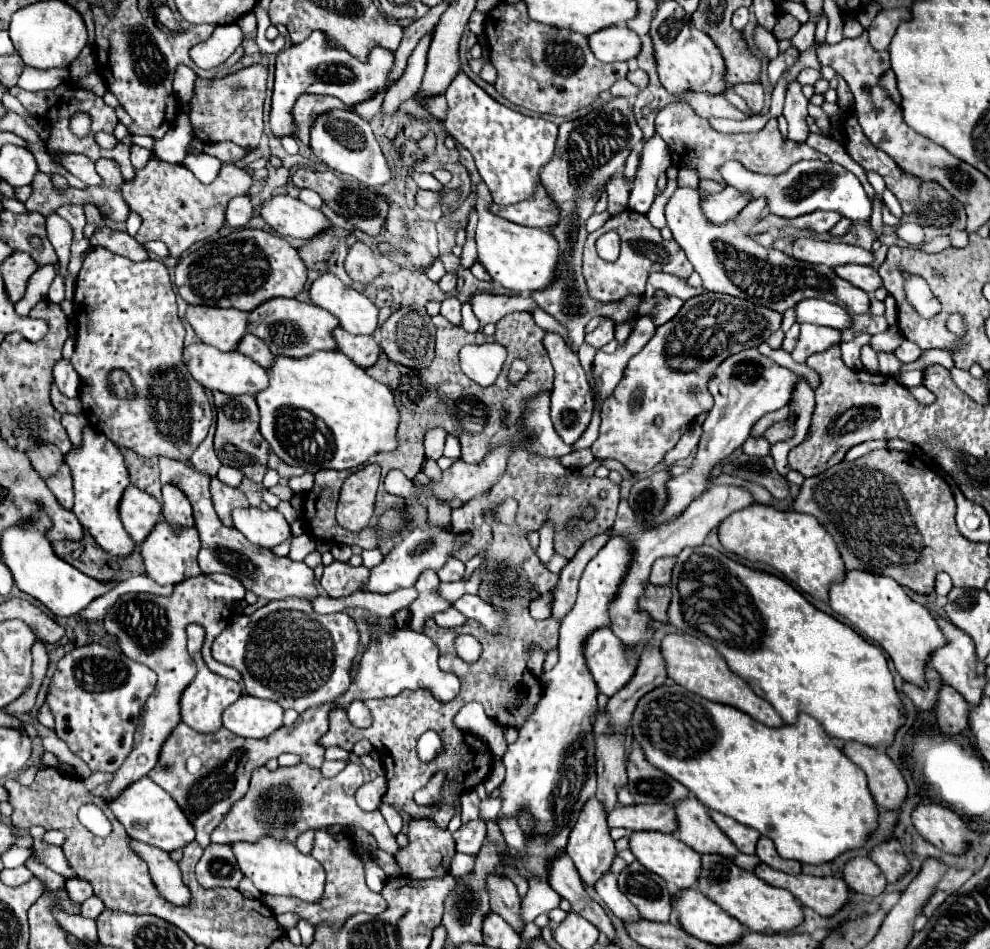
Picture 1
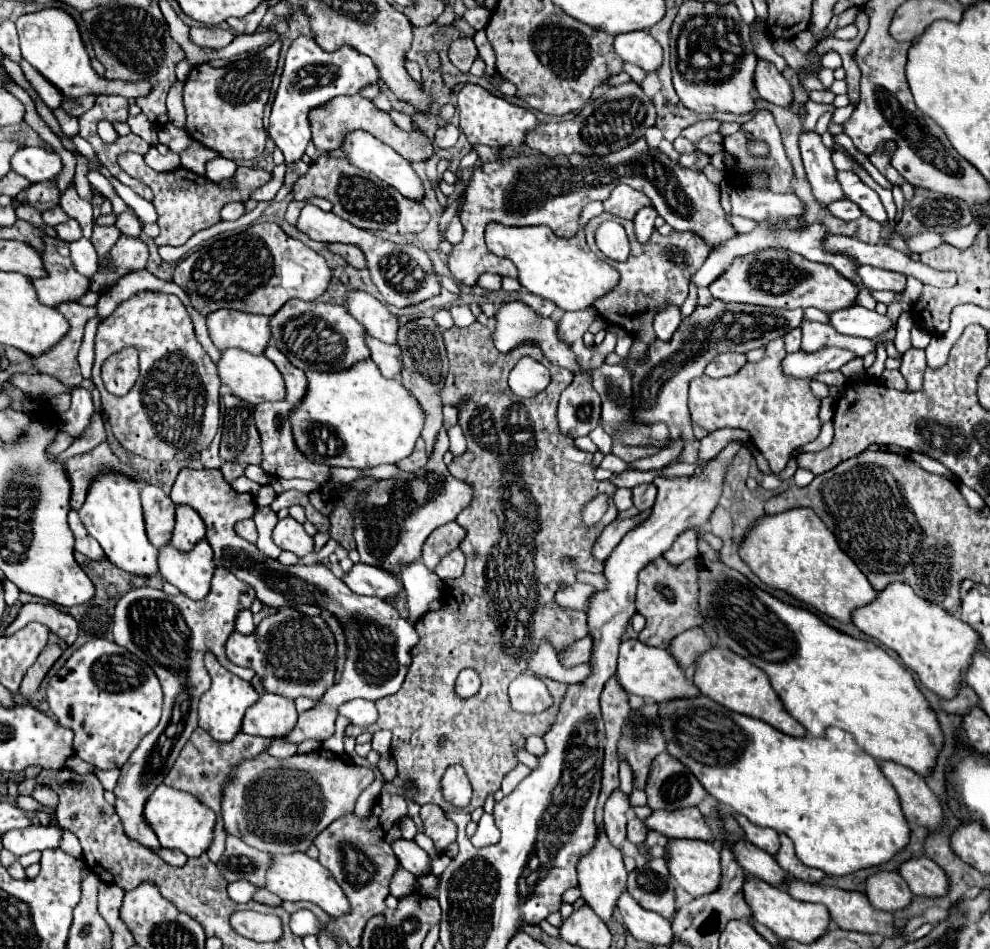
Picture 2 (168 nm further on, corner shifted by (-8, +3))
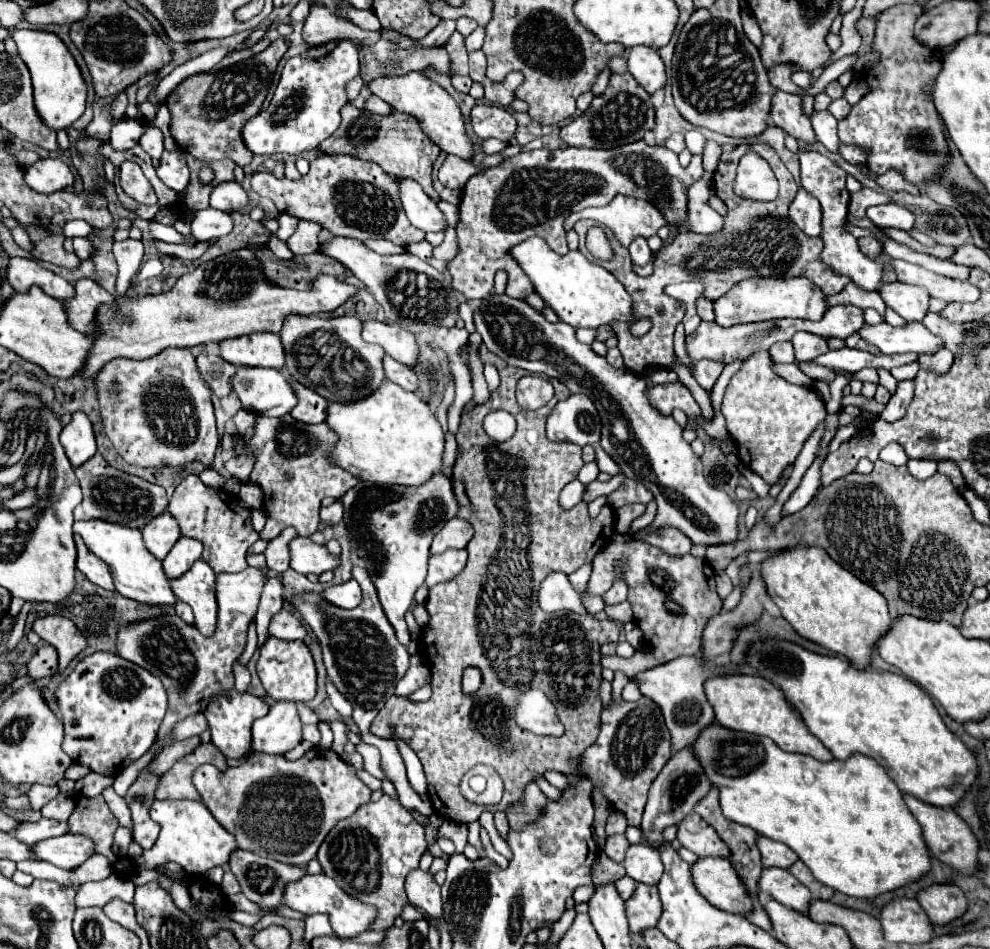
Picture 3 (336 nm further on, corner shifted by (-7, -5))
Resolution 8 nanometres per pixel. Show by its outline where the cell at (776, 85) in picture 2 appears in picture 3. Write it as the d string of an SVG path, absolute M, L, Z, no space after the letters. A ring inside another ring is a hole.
M777 91L775 93L775 105L771 109L771 123L791 137L805 141L805 143L815 143L815 131L811 127L809 117L803 113L803 99Z

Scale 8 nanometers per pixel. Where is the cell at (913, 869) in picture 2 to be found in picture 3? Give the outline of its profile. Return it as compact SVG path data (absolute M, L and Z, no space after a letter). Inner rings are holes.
M931 885L919 893L919 903L933 925L949 925L967 911L967 897L957 885Z

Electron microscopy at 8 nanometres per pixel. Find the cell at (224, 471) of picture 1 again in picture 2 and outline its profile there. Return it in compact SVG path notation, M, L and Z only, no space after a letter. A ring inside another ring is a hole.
M248 465L248 467L246 467L246 471L244 471L244 475L246 475L248 479L252 479L252 481L260 483L260 485L270 483L270 477L262 471L262 467L256 467L256 465Z

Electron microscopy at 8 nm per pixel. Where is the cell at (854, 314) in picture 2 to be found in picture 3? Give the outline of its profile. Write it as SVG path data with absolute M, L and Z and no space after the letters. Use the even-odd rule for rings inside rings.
M885 321L879 325L863 325L859 335L877 345L881 353L937 353L943 347L941 337L933 335L923 323L907 323L903 327L891 327Z

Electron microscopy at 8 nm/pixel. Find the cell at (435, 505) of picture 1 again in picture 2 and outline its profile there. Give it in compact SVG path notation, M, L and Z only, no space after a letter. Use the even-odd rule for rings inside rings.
M456 521L440 525L426 539L426 543L422 547L422 559L420 561L430 571L434 571L436 565L442 561L442 557L446 557L450 551L454 551L460 545L460 541L464 539L464 535L466 535L466 531Z

